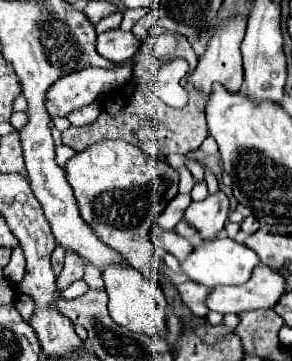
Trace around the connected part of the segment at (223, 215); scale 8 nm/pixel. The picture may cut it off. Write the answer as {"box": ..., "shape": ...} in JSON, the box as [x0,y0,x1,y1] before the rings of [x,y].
{"box":[185,191,229,241],"shape":[[[223,191],[209,195],[205,201],[193,201],[185,211],[185,221],[199,233],[203,241],[215,239],[225,227],[229,215],[229,199]]]}

